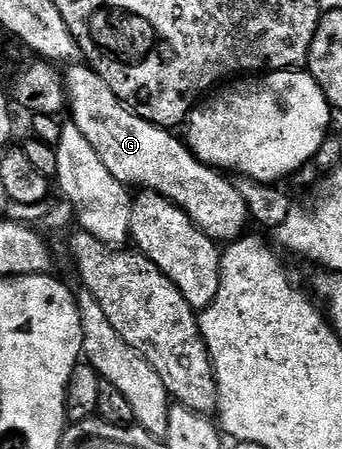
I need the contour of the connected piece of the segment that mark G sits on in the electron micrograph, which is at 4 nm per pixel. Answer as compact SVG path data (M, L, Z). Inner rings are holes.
M70 65L63 79L67 110L70 115L73 113L72 125L87 136L91 148L99 152L99 160L107 164L107 172L111 172L115 180L171 200L218 244L235 242L246 233L245 225L250 225L251 219L236 181L230 181L222 171L198 160L188 145L178 135L178 139L173 135L176 133L172 129L151 124L128 106L121 105L111 88L107 88L105 81L88 65Z

